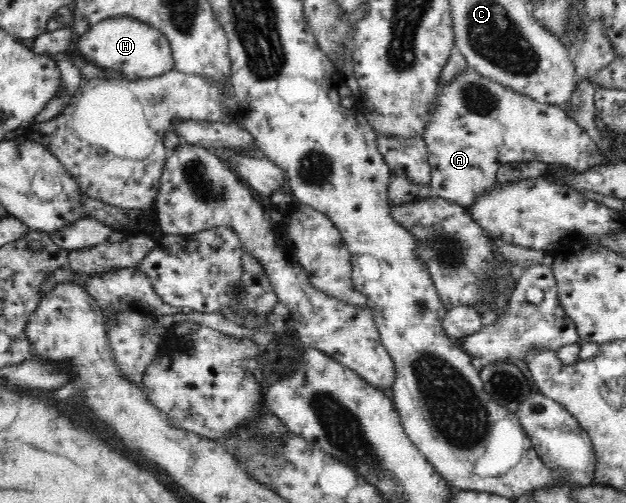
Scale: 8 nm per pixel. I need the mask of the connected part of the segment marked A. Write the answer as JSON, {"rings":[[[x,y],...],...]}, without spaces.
{"rings":[[[467,67],[460,76],[456,76],[450,84],[444,84],[440,86],[440,94],[438,94],[438,106],[436,110],[432,112],[432,122],[426,126],[424,130],[424,140],[429,154],[430,163],[430,187],[432,188],[433,195],[436,197],[442,197],[446,200],[454,201],[462,206],[468,208],[483,192],[486,192],[497,181],[497,172],[503,164],[511,162],[545,162],[546,164],[557,163],[558,165],[566,165],[572,167],[575,171],[583,173],[589,168],[608,164],[606,159],[602,156],[600,149],[596,142],[590,138],[590,136],[580,127],[572,117],[569,117],[565,110],[560,107],[552,106],[551,104],[542,104],[532,100],[529,96],[518,94],[509,88],[504,88],[501,84],[478,74],[473,68]]]}

